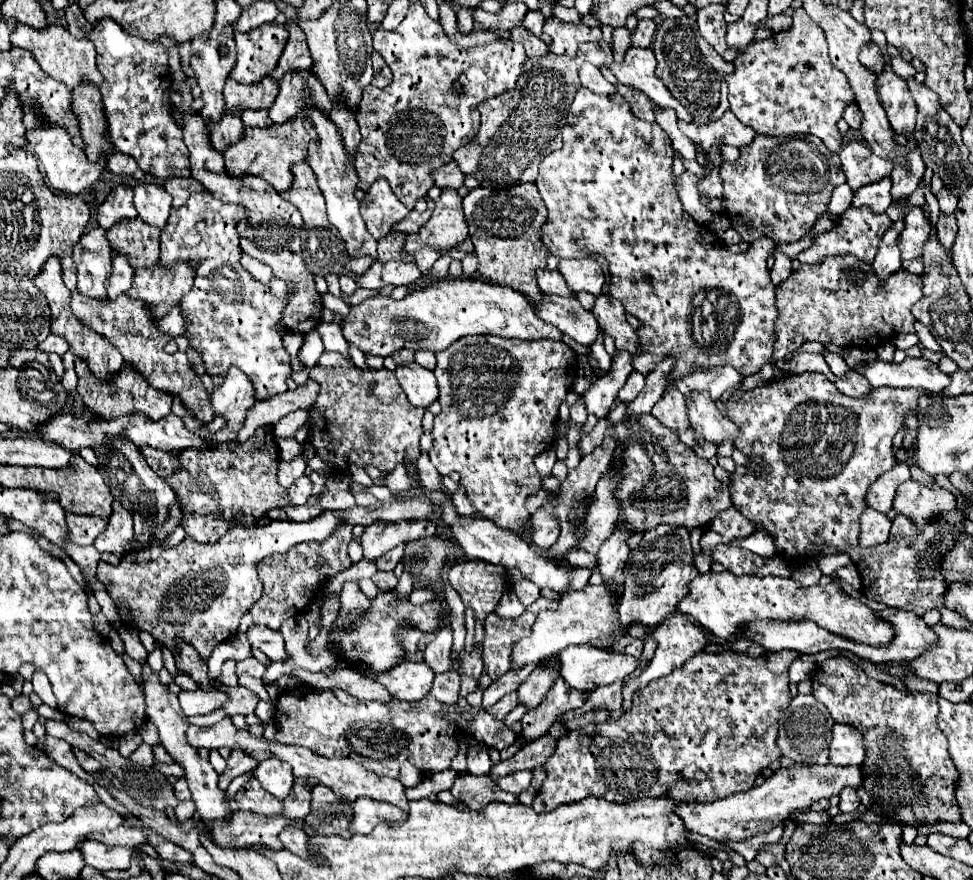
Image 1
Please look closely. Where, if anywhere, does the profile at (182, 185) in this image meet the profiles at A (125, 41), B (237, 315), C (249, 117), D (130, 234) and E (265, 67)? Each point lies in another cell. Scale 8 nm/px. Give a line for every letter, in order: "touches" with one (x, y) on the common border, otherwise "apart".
A: touches (178, 177)
B: touches (186, 200)
C: apart
D: apart
E: apart

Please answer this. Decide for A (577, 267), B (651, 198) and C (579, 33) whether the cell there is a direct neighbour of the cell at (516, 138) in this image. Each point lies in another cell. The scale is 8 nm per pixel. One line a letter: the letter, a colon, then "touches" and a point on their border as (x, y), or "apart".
A: apart
B: touches (561, 135)
C: touches (562, 54)

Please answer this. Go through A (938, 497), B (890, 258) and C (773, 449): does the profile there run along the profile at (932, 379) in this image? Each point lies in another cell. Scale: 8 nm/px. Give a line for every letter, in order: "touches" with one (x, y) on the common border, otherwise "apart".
A: apart
B: apart
C: touches (900, 387)

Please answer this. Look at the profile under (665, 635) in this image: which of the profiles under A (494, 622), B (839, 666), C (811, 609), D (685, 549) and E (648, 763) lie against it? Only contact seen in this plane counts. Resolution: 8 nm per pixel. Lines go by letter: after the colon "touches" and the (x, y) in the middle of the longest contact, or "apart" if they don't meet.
A: apart
B: apart
C: touches (693, 621)
D: touches (662, 620)
E: touches (673, 669)

